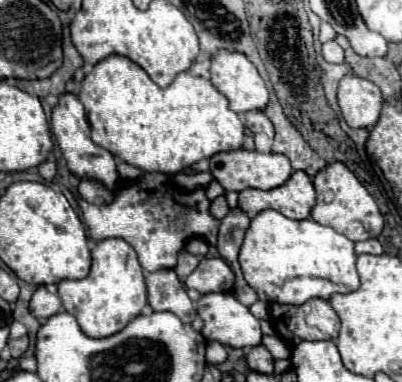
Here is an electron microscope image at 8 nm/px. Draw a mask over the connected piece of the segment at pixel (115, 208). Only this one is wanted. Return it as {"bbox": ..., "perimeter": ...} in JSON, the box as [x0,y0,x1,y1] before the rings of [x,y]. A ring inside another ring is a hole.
{"bbox":[80,174,220,272],"perimeter":[[[144,174],[138,180],[130,180],[124,188],[116,192],[112,204],[90,204],[80,200],[84,224],[92,240],[100,242],[106,238],[122,238],[138,254],[138,262],[144,270],[154,272],[162,268],[176,266],[176,254],[194,236],[200,236],[210,246],[216,246],[216,234],[220,222],[208,214],[210,202],[204,196],[204,188],[194,192],[184,192],[174,186],[172,178],[166,174]],[[170,224],[170,228],[168,228]]]}

